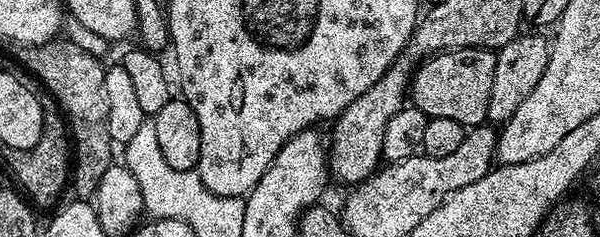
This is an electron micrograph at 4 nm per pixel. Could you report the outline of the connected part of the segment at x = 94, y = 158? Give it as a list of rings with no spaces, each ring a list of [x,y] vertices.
[[[66,40],[43,42],[40,46],[28,46],[23,50],[23,62],[43,81],[43,86],[52,94],[54,105],[58,106],[68,127],[73,143],[73,169],[69,179],[70,185],[75,186],[74,197],[79,200],[94,199],[95,189],[101,184],[101,176],[112,166],[111,149],[113,143],[107,131],[109,116],[109,96],[105,96],[105,76],[107,71],[104,63],[97,56],[89,56],[77,44]]]

